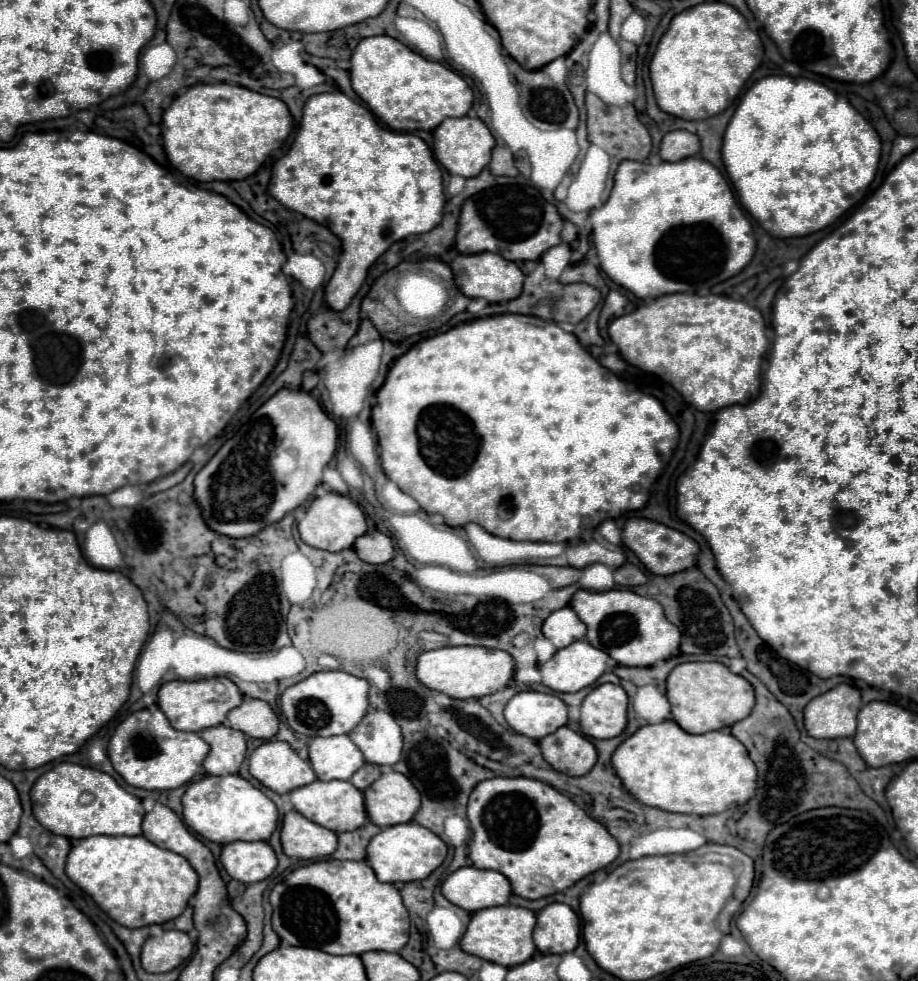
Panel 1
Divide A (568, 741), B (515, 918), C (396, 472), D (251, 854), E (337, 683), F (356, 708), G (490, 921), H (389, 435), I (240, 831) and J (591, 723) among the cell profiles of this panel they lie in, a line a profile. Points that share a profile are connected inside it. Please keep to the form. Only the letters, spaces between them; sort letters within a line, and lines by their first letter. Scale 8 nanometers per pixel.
A
B G
C H
D
E F
I
J

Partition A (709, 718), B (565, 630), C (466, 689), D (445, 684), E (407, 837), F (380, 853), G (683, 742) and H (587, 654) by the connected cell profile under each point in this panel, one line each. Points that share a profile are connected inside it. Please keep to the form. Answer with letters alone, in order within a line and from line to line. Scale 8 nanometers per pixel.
A
B
C D
E F
G
H

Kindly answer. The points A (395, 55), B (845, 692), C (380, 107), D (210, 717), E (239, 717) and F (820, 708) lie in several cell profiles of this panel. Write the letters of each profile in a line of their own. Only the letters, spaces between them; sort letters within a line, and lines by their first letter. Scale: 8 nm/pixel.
A C
B F
D
E

